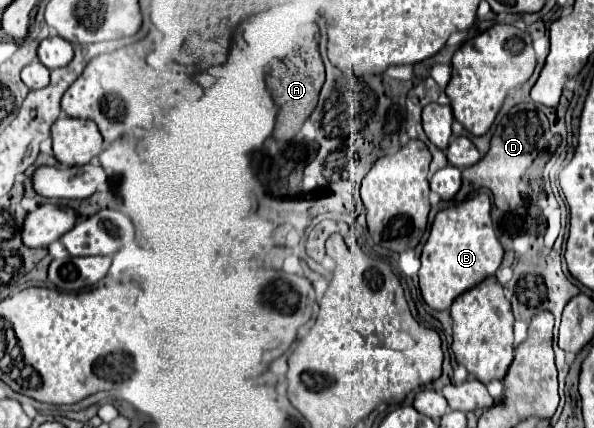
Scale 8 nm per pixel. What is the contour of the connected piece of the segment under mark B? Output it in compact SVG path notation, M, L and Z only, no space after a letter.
M483 192L437 212L429 230L429 238L421 252L419 270L419 288L423 300L433 310L447 310L459 294L473 288L479 280L495 274L495 270L499 268L504 249L501 248L489 212L491 200Z

